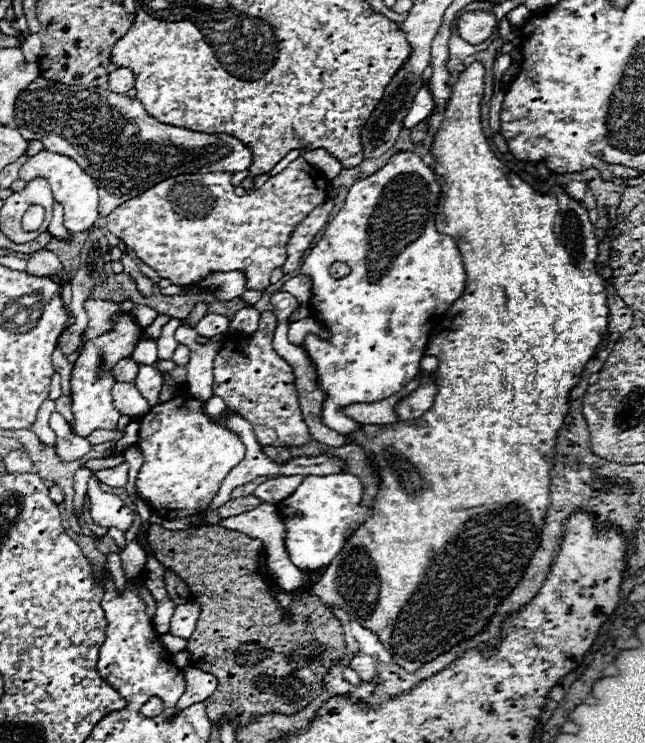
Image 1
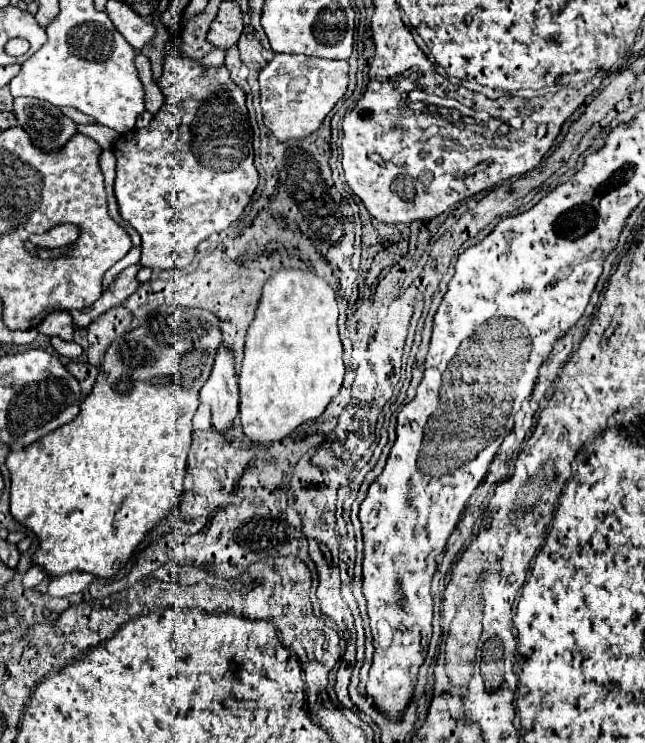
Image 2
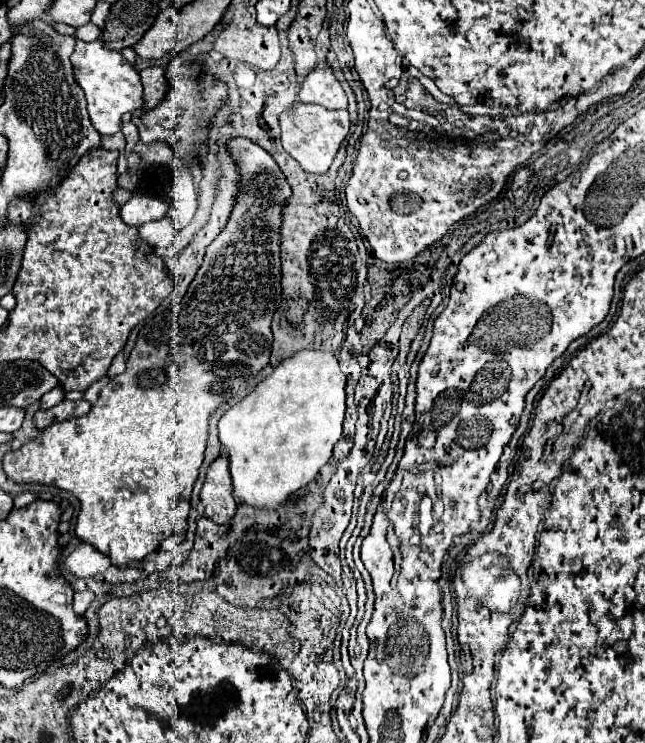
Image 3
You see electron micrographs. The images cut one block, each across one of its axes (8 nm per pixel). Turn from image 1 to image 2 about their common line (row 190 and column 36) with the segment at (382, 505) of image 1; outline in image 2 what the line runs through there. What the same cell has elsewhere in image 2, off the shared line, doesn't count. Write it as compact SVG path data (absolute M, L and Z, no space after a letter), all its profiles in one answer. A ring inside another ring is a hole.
M160 306L160 308L156 308L154 312L150 312L146 318L144 318L144 322L138 326L138 328L134 328L134 330L130 330L130 332L126 332L126 334L122 334L120 338L116 338L114 340L114 344L110 344L110 348L106 350L106 354L104 354L104 360L102 360L102 368L100 368L100 372L98 372L98 378L96 378L96 384L94 384L94 388L92 388L92 392L84 398L84 402L82 402L82 406L80 406L80 414L72 420L72 422L68 422L68 424L64 424L64 426L60 426L60 428L56 428L56 430L52 430L50 434L46 434L44 438L40 438L40 440L36 440L34 444L30 444L30 446L26 446L26 448L20 448L20 450L12 450L10 454L8 454L8 458L6 458L6 466L8 466L8 470L10 470L10 478L12 478L12 486L10 486L10 514L12 514L12 518L16 520L16 522L20 522L22 526L26 526L26 528L30 528L36 536L38 536L38 540L40 540L40 546L38 546L38 550L32 554L32 562L36 564L36 566L40 566L42 570L46 570L46 574L48 576L62 576L62 574L68 574L68 572L88 572L88 574L94 574L94 576L100 576L100 578L112 578L116 572L118 572L118 568L120 568L120 564L126 564L126 560L130 558L130 554L134 552L134 548L142 542L142 538L168 514L168 510L172 508L172 506L176 506L178 502L180 502L180 496L182 496L182 492L184 492L184 474L186 474L186 456L188 456L188 450L190 450L190 442L192 442L192 416L194 416L194 412L196 412L196 408L198 408L198 404L200 404L200 400L198 400L198 392L200 392L200 388L202 388L202 384L208 380L208 376L210 376L210 370L212 370L212 364L214 364L214 356L216 356L216 350L218 350L218 346L222 344L222 332L220 332L220 322L218 322L218 318L216 316L212 316L212 312L208 312L208 310L202 310L202 308L174 308L174 306Z

